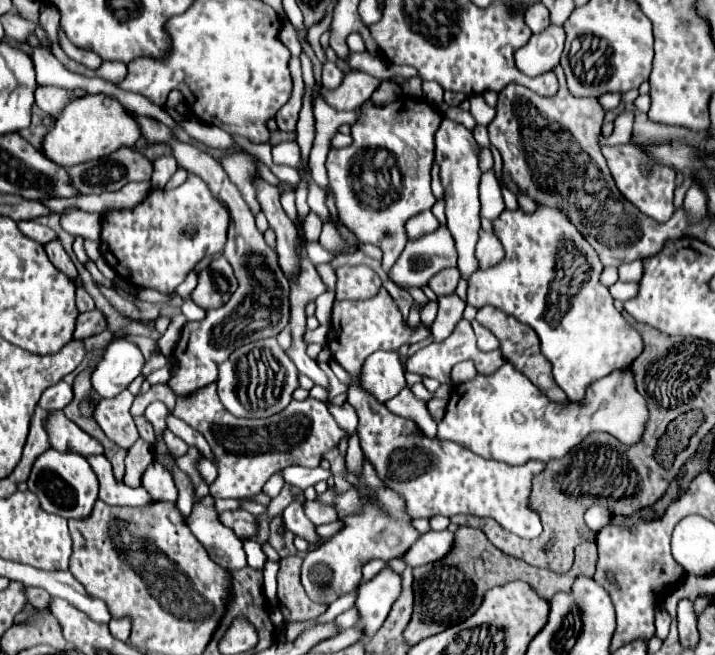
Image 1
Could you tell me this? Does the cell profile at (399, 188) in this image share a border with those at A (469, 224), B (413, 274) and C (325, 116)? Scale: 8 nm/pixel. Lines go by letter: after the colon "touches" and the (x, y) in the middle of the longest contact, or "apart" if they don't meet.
A: touches (434, 139)
B: touches (398, 257)
C: touches (329, 185)

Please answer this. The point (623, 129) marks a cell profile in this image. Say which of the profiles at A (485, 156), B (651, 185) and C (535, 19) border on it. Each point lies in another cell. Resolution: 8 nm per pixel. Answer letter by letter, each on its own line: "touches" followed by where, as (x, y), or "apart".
A: apart
B: touches (615, 145)
C: apart

